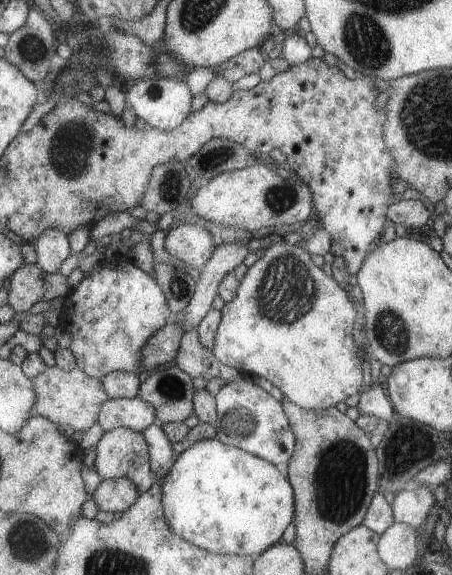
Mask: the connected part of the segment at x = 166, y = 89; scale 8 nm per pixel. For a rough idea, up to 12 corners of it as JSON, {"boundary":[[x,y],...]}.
{"boundary":[[145,78],[124,106],[157,131],[175,129],[191,112],[185,83]]}

